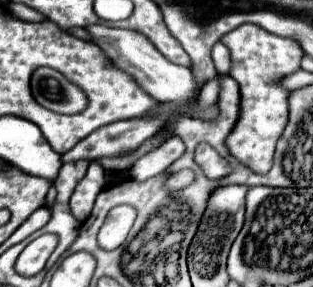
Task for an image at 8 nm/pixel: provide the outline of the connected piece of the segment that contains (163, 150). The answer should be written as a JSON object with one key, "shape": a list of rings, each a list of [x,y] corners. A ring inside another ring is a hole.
{"shape":[[[178,137],[168,139],[166,143],[162,143],[156,151],[150,151],[146,155],[142,155],[136,163],[136,175],[130,173],[134,179],[146,181],[150,177],[156,177],[160,173],[164,173],[176,159],[180,159],[184,155],[184,143]]]}

